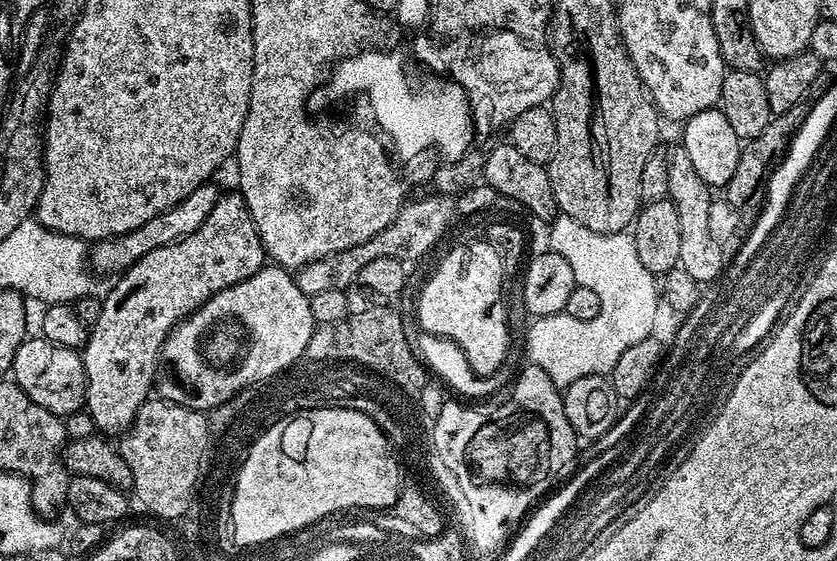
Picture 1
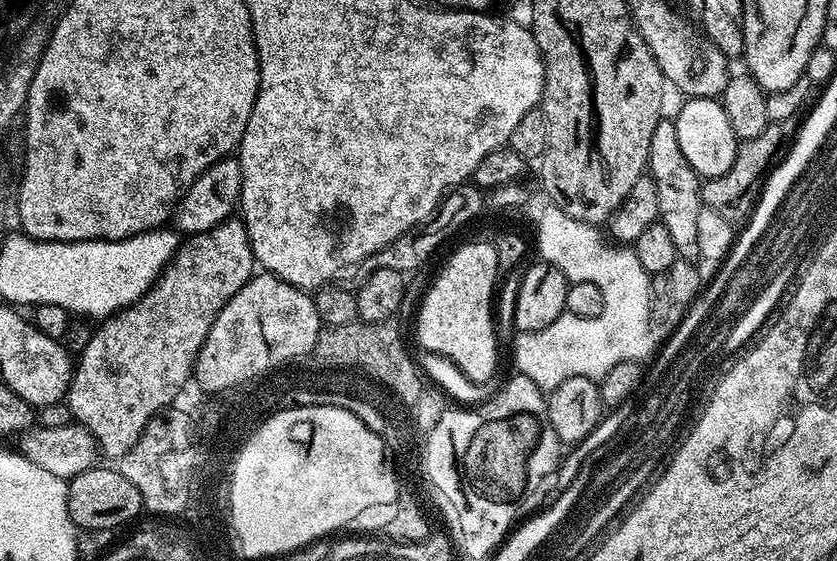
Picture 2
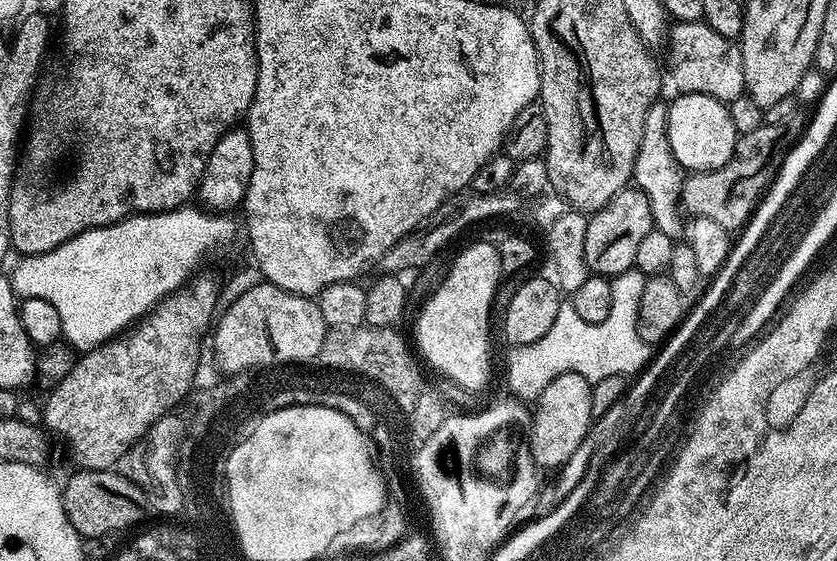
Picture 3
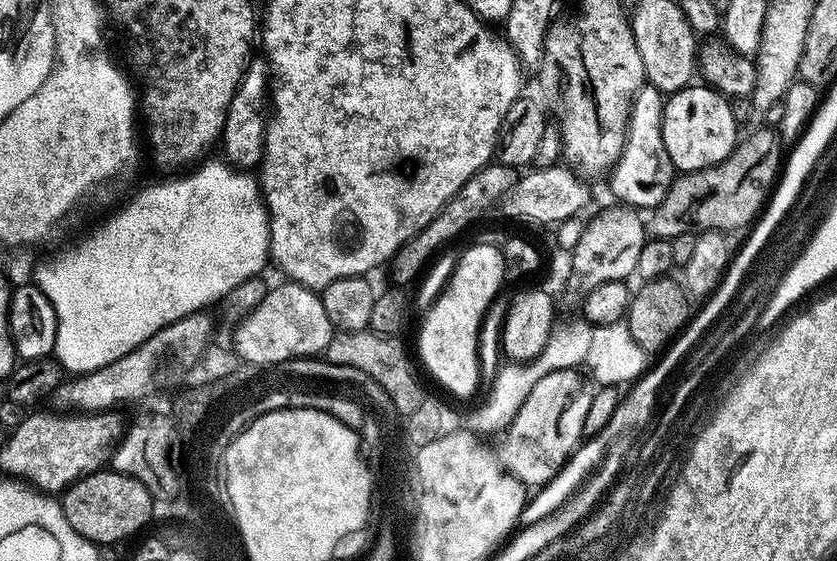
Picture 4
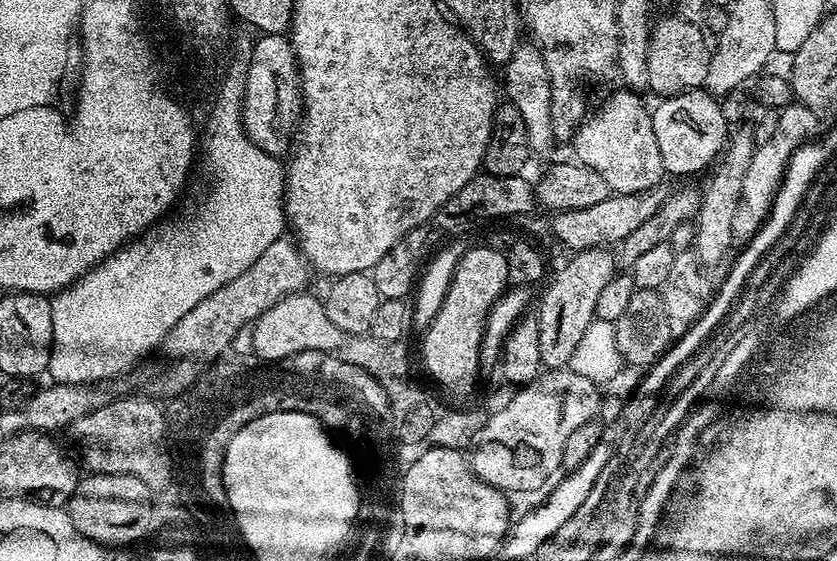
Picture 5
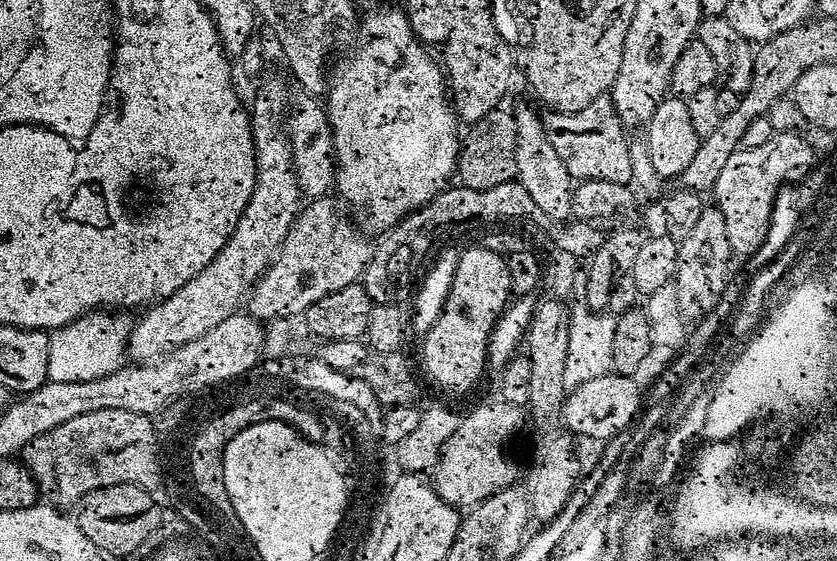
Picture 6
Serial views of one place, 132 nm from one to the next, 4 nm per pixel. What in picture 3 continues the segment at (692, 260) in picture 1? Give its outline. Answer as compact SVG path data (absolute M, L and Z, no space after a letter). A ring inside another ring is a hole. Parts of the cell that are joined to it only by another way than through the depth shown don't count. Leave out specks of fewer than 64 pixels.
M657 102L652 104L646 114L642 146L638 146L638 158L632 175L635 187L641 188L646 194L646 198L650 198L653 225L658 230L662 230L662 234L666 234L674 242L679 241L686 232L686 220L682 215L680 203L686 170L678 162L678 158L674 158L674 150L670 150L667 103Z

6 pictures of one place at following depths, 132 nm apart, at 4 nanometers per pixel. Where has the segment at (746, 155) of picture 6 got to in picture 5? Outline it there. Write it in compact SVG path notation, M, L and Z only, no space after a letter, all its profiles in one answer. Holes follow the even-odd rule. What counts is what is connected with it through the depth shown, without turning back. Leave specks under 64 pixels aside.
M793 102L786 107L779 109L780 117L778 126L774 126L774 134L766 138L764 144L756 144L754 150L756 153L752 157L747 157L744 177L742 178L742 204L745 209L749 208L752 212L767 213L772 207L776 192L780 188L784 178L784 172L787 170L791 156L802 145L809 141L814 141L821 135L820 124L821 117L814 114L805 104Z

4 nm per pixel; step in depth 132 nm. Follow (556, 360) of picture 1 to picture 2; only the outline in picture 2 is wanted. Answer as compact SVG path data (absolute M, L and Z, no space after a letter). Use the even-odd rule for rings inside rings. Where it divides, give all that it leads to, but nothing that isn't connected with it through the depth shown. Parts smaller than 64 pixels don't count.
M546 204L540 216L536 232L536 244L541 254L539 257L545 263L552 264L562 270L569 283L593 282L602 292L603 308L595 318L578 319L576 315L564 313L544 331L519 333L515 337L517 339L514 346L514 362L517 366L515 369L521 375L534 381L541 391L551 392L568 378L588 377L598 382L619 362L646 359L645 357L652 350L654 352L658 344L652 334L652 276L651 273L643 269L635 249L620 244L606 244L597 227L570 218L556 204Z

